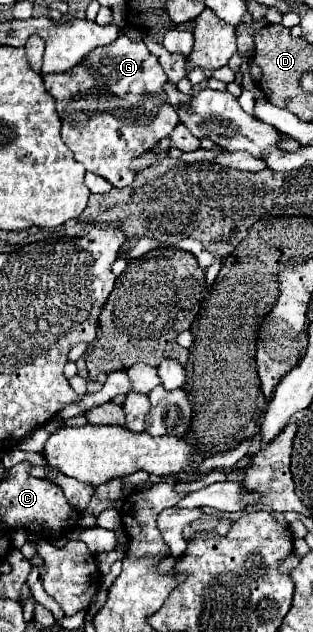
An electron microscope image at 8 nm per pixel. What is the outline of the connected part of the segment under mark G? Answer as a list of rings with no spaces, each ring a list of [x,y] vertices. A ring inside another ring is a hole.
[[[126,35],[116,39],[112,47],[102,47],[100,51],[92,51],[80,67],[74,67],[68,73],[52,73],[44,75],[44,85],[48,93],[56,101],[56,111],[62,121],[62,139],[72,149],[76,161],[80,161],[86,171],[98,173],[108,179],[114,187],[122,189],[134,181],[134,173],[130,169],[130,161],[152,149],[162,137],[170,135],[174,127],[180,123],[176,109],[168,101],[168,93],[164,89],[168,77],[158,63],[158,59],[148,51],[144,41],[134,41]]]

